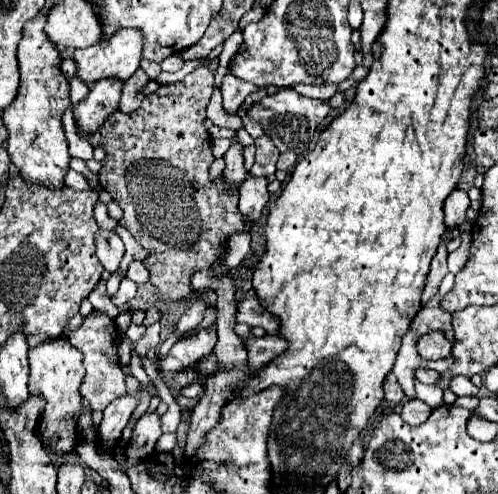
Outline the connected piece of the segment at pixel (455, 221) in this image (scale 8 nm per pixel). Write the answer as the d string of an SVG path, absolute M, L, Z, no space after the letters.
M456 188L444 202L444 222L446 222L448 230L456 228L464 222L468 208L470 208L470 198L468 198L466 190Z

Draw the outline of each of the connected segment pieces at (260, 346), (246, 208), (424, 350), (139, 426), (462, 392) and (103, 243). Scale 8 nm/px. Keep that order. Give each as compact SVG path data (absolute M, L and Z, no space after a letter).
M264 336L264 338L248 338L246 350L248 350L248 364L250 368L264 368L268 362L272 362L276 356L280 356L288 348L288 342L278 336Z
M250 176L240 186L240 204L238 204L238 208L248 220L256 222L262 216L262 210L268 204L268 200L270 200L270 192L268 192L266 178Z
M428 332L422 338L418 338L416 350L420 358L424 360L440 360L446 358L452 352L452 344L446 340L444 332Z
M146 412L140 416L140 420L134 426L132 438L128 442L126 454L128 454L128 466L136 464L140 458L154 452L156 440L162 436L160 430L160 416L156 412Z
M464 376L452 378L450 390L452 390L456 396L478 396L478 392L480 392L480 388L478 388L476 384L472 384L470 378L464 378Z
M100 230L96 236L96 256L108 272L116 272L124 258L124 242L116 232Z

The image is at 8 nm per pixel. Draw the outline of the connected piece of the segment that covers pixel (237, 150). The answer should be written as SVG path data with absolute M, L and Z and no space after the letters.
M232 136L232 146L230 150L224 154L224 160L226 160L226 168L224 168L224 176L236 184L240 184L244 178L246 178L246 170L244 170L244 164L242 164L242 150L244 146L238 144L236 136Z

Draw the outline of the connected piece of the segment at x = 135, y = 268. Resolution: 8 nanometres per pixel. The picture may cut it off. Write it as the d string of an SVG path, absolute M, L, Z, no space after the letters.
M132 262L130 266L128 266L128 272L126 272L126 278L130 278L130 280L134 280L136 284L144 284L144 282L148 282L148 270L146 270L146 266L142 264L142 262Z

